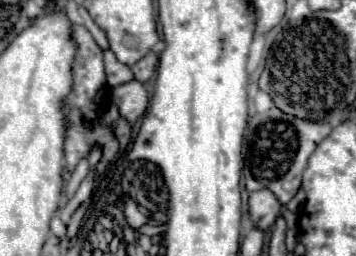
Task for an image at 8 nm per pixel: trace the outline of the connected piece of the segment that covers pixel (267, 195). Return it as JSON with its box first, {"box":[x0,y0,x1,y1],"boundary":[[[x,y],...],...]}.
{"box":[249,191,281,231],"boundary":[[[271,191],[249,193],[249,217],[257,229],[267,231],[275,223],[279,213],[281,213],[281,205],[277,203]]]}

